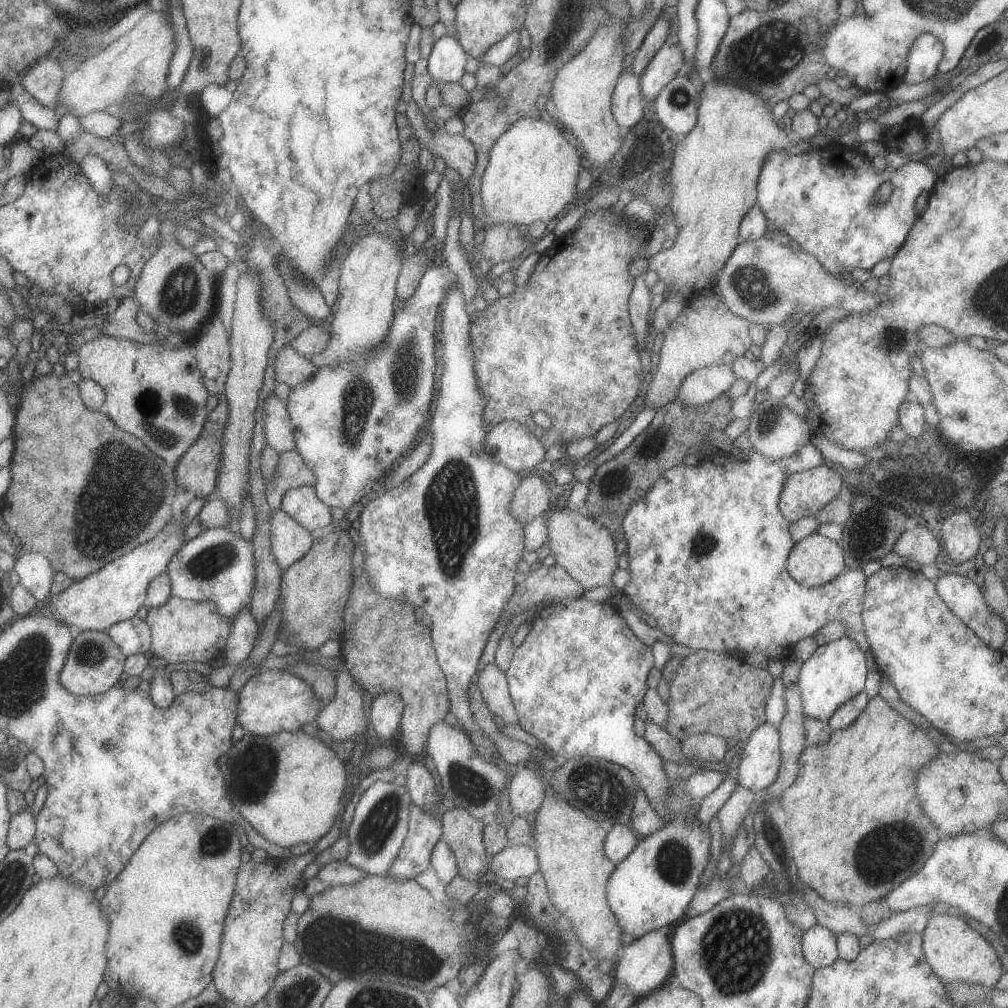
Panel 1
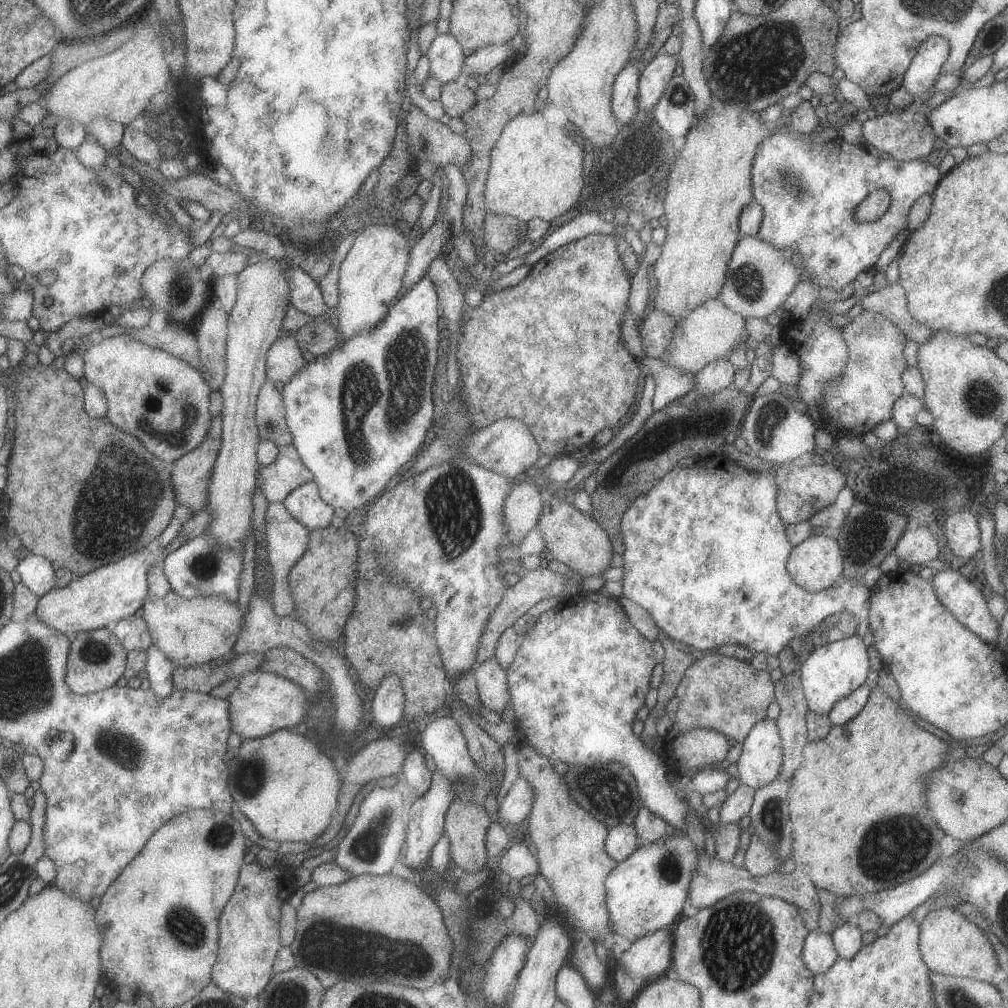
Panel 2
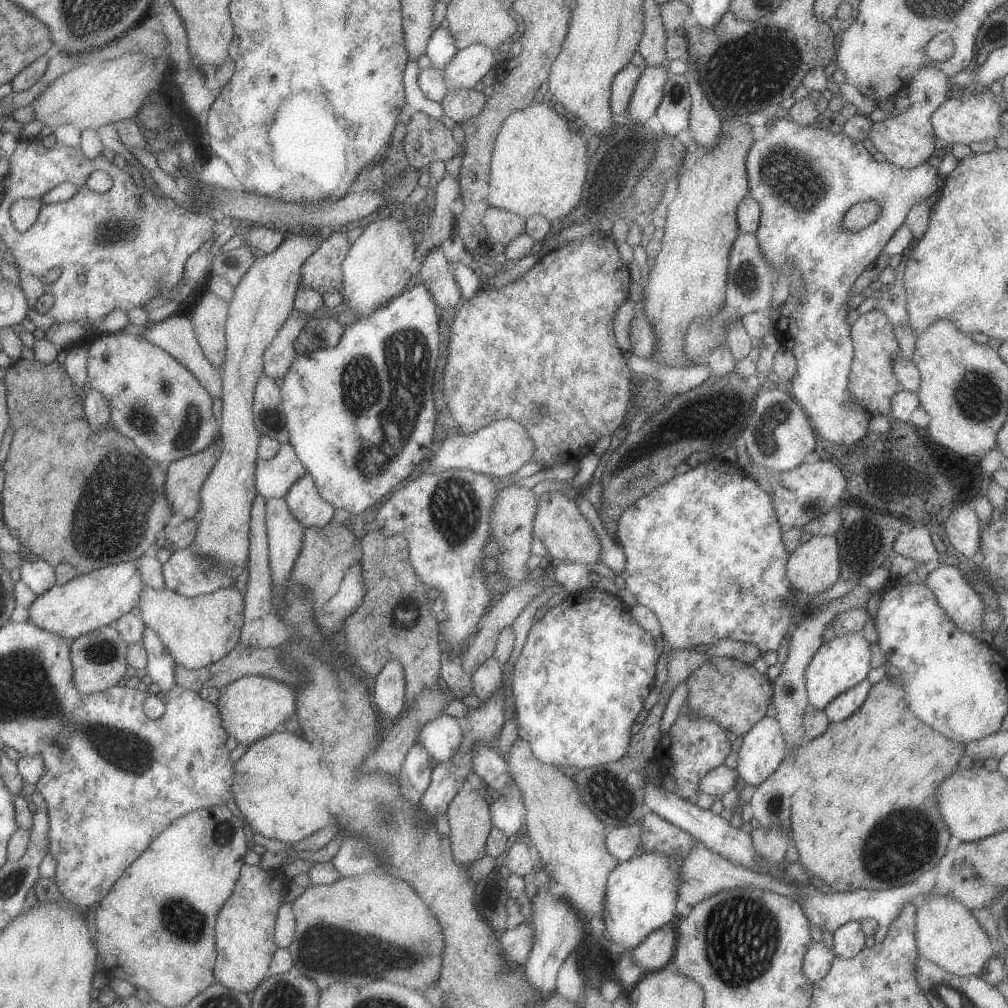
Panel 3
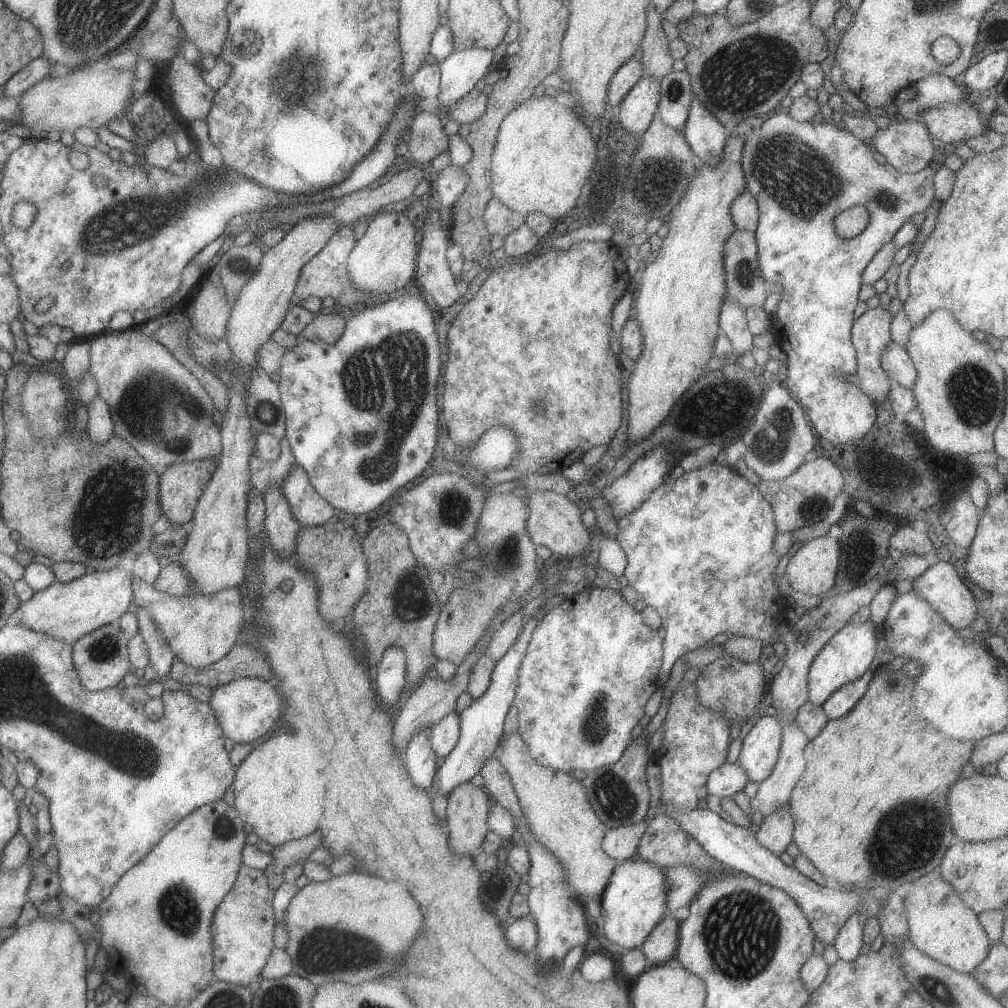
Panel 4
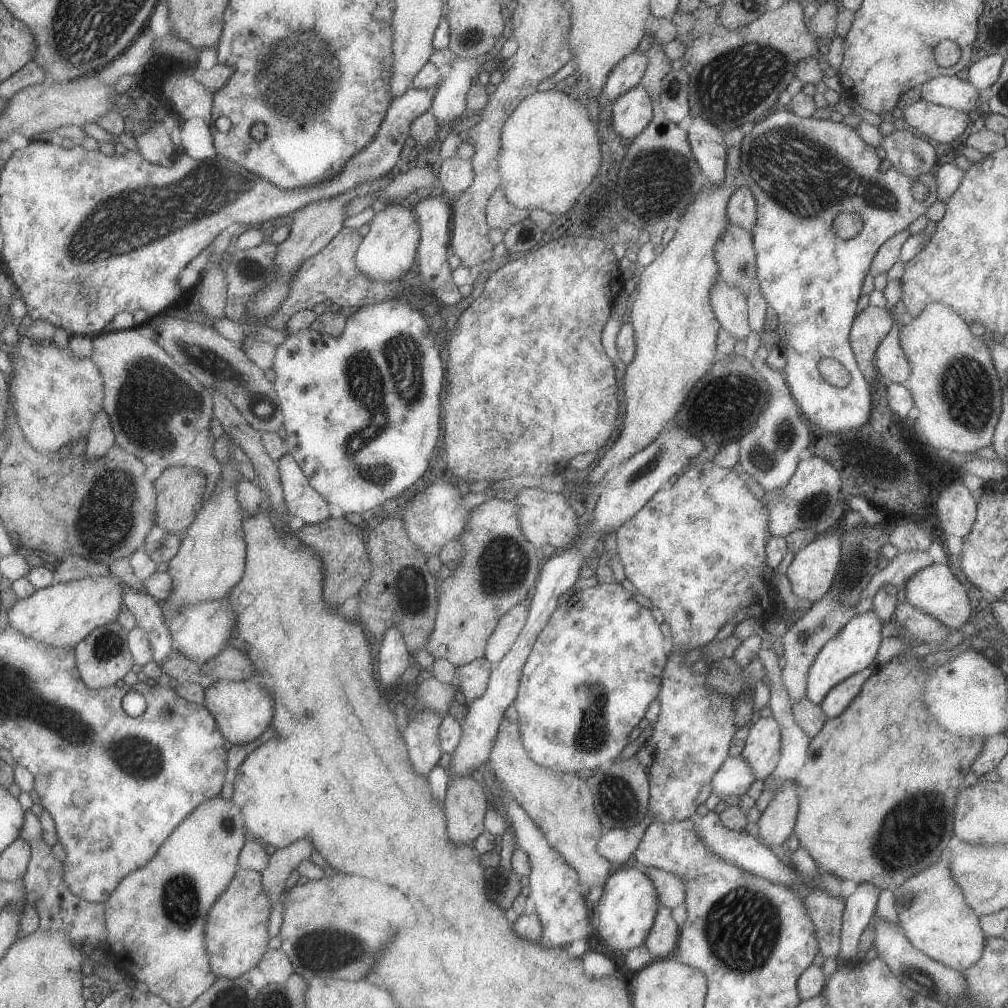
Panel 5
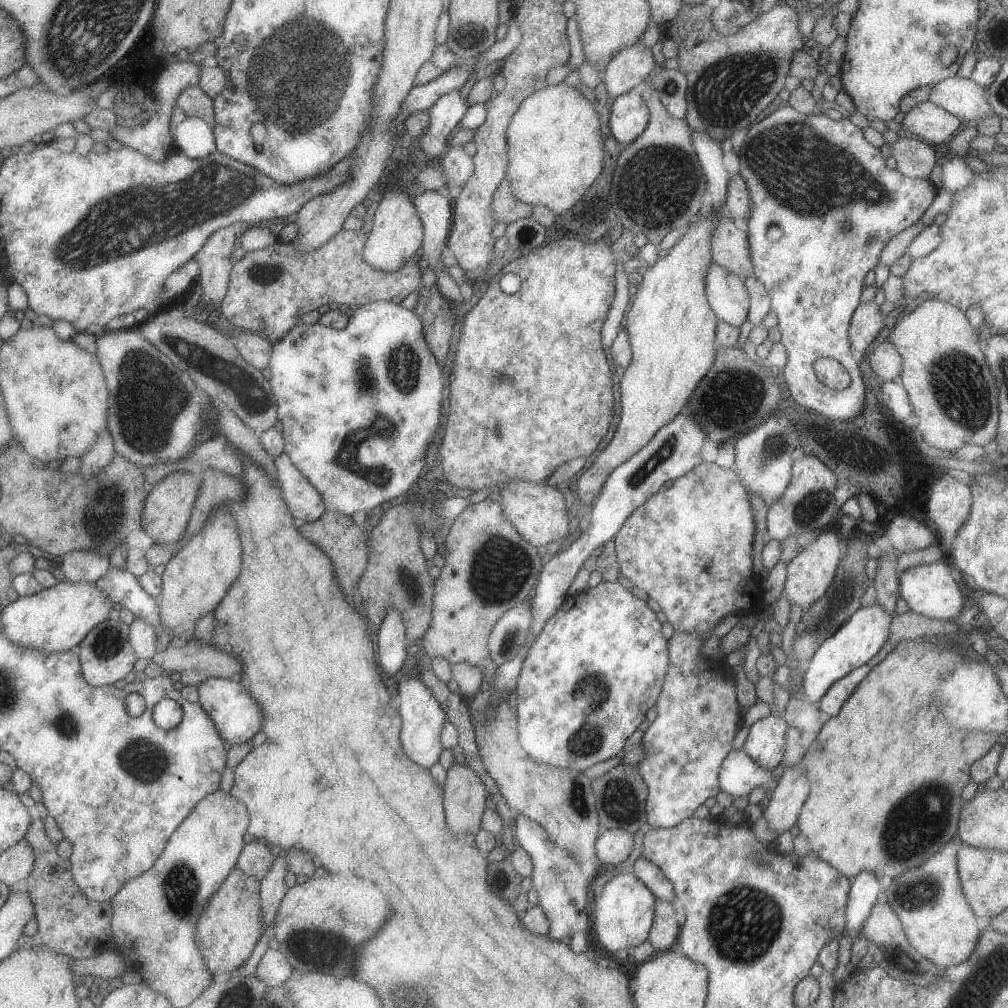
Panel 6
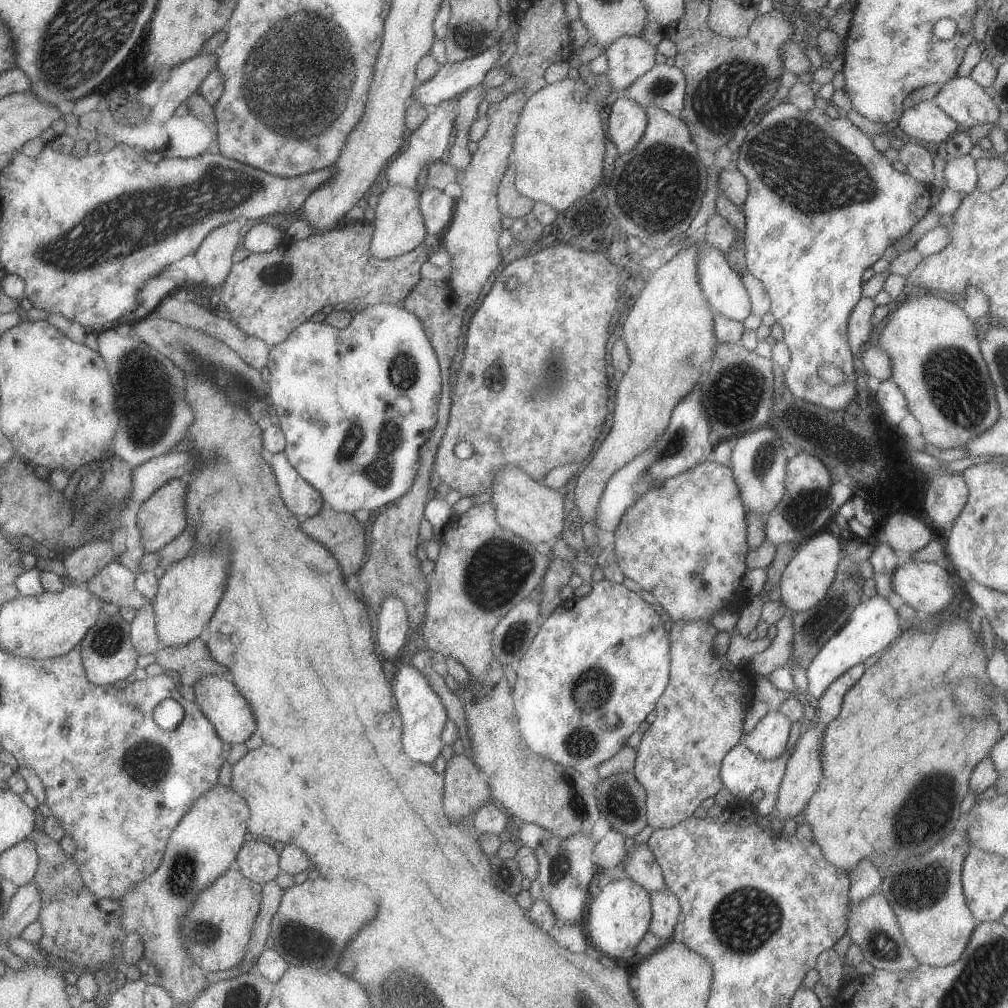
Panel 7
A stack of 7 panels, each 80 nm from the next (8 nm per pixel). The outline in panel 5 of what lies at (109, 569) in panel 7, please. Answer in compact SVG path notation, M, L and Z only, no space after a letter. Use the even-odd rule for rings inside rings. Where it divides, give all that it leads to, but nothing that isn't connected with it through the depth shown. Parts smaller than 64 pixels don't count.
M125 583L122 584L122 594L124 594L124 605L134 616L137 626L140 626L148 636L152 648L152 660L161 667L174 652L170 630L162 616L162 608L151 595L134 590Z

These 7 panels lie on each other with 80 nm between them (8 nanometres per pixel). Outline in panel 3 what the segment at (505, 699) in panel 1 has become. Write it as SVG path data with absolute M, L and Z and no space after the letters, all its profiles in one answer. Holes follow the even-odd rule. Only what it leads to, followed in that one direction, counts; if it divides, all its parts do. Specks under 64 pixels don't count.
M494 656L487 658L472 674L473 692L482 702L499 691L503 683L503 666Z

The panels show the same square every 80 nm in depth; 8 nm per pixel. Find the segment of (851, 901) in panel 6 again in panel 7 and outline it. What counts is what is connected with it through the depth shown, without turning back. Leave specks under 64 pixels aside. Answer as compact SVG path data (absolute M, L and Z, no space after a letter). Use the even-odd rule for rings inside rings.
M867 858L858 861L849 872L851 887L849 898L853 903L859 903L871 897L871 894L880 890L883 881L883 873Z

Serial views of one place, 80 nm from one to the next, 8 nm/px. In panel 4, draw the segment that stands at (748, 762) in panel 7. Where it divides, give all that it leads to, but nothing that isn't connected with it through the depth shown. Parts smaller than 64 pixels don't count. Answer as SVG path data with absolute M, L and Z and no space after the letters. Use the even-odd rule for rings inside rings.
M727 761L710 774L707 790L709 794L715 795L720 799L733 797L737 792L744 791L749 782L746 770L738 761Z

